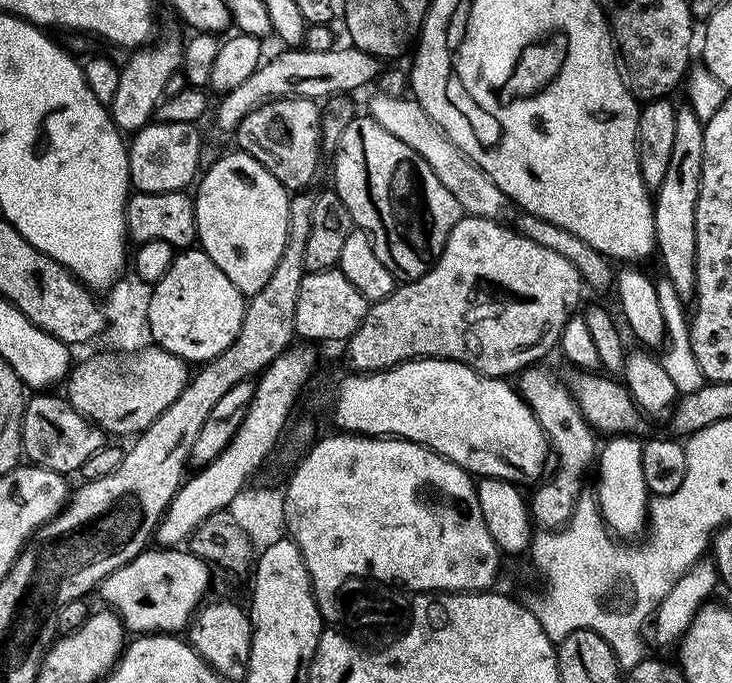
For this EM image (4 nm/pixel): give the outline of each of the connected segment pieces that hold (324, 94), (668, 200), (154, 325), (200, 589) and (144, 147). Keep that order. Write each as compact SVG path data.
M292 46L280 50L277 56L263 61L260 67L234 90L219 97L220 105L216 108L216 124L228 134L235 133L236 127L258 106L269 100L314 100L323 102L333 96L352 94L355 88L363 84L371 85L382 71L382 64L377 57L351 46L333 46L330 50L310 50L303 46Z
M689 106L676 109L674 122L674 147L662 186L654 189L652 213L656 235L655 255L660 256L664 267L663 279L678 290L678 298L691 301L696 294L696 259L698 258L698 234L696 233L696 211L698 210L698 186L702 178L702 138L704 122Z
M193 246L181 251L174 258L170 270L162 277L152 290L149 308L150 334L152 335L155 347L166 350L178 358L189 362L203 362L212 360L222 350L226 350L238 338L242 318L244 317L244 305L246 297L244 293L214 266L212 259L199 247Z
M164 546L156 550L160 552L152 551L139 552L130 563L111 572L98 585L98 593L108 603L105 605L119 616L129 633L183 633L197 608L209 595L209 565L192 552L176 546Z
M150 122L137 130L128 144L128 178L131 187L136 192L150 194L185 191L189 187L187 184L191 185L201 171L198 128L195 123Z

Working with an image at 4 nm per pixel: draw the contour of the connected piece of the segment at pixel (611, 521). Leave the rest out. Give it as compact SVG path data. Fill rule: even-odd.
M612 434L599 445L598 466L600 477L596 480L594 495L604 519L604 525L613 536L624 542L632 542L645 531L648 523L650 493L646 478L642 478L643 443L632 434Z

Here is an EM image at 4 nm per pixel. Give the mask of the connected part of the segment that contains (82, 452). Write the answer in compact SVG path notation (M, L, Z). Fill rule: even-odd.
M32 394L27 397L20 427L22 456L29 465L61 474L79 473L80 468L106 443L106 433L70 406L63 395Z

